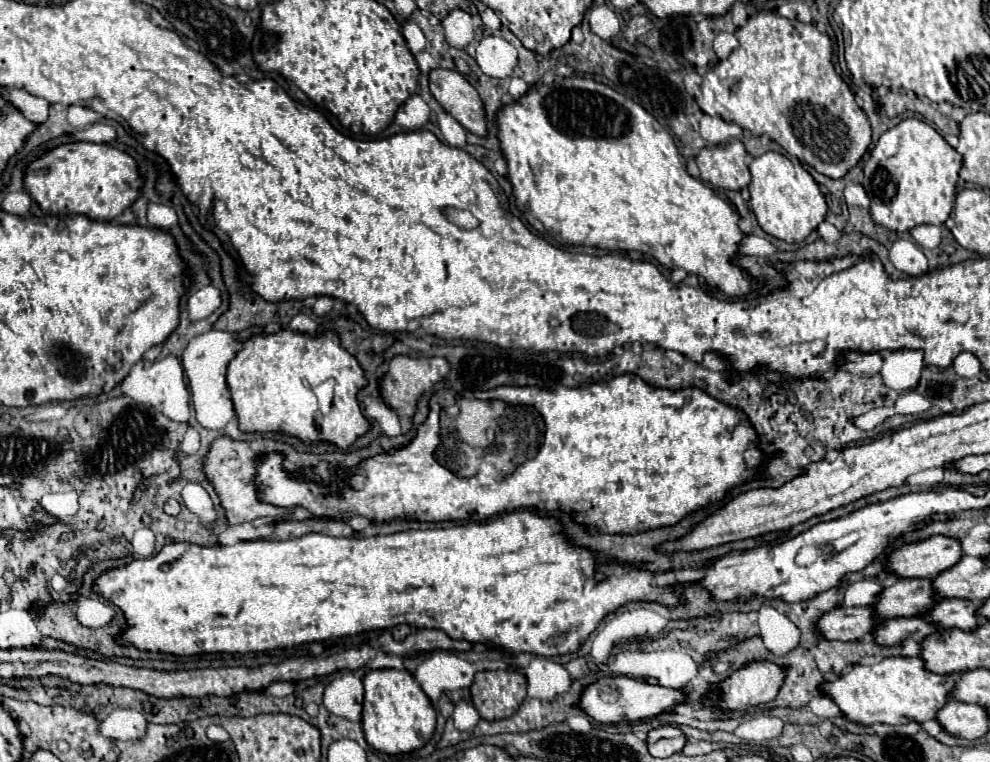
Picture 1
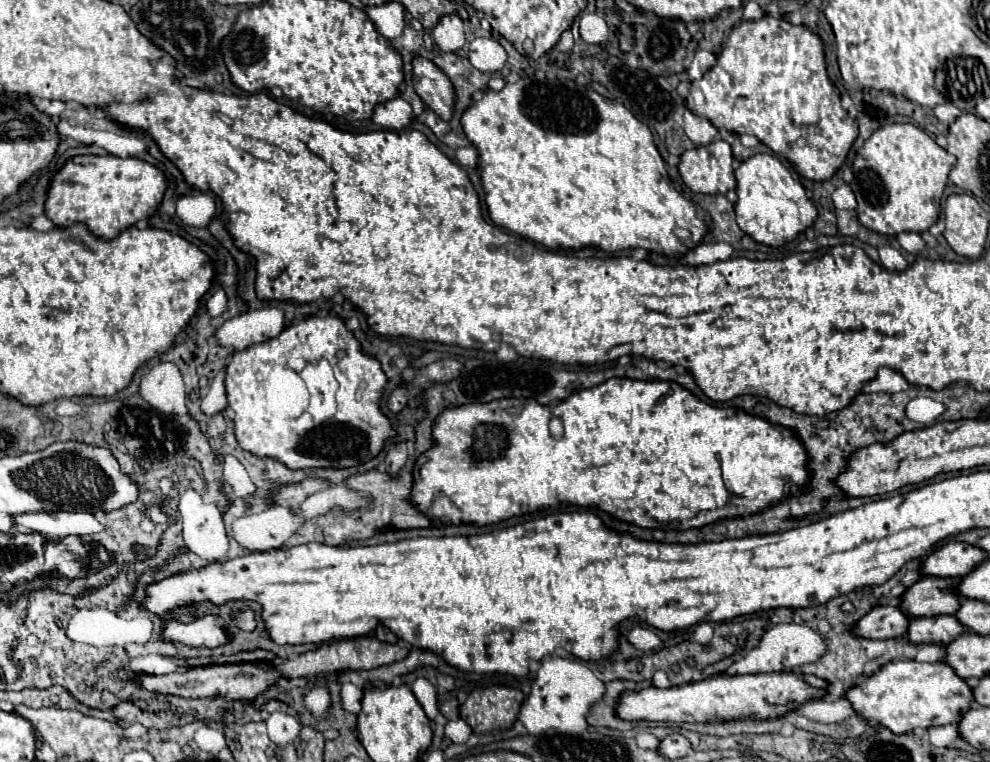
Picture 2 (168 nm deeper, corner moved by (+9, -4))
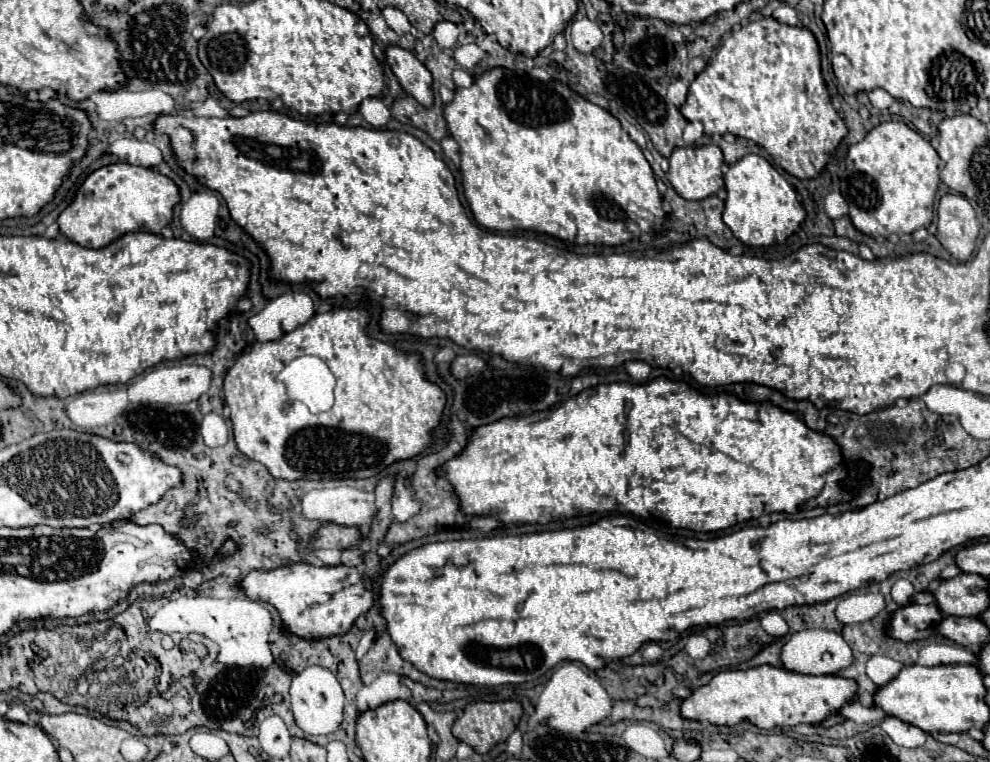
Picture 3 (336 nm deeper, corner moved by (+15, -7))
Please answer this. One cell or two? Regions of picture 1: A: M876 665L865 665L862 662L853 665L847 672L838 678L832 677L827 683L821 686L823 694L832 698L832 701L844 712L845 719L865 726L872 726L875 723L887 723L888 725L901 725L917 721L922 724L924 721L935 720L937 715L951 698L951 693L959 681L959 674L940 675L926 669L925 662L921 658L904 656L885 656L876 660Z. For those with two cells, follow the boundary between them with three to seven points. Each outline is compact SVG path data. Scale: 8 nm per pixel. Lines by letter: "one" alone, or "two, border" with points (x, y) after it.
A: one

